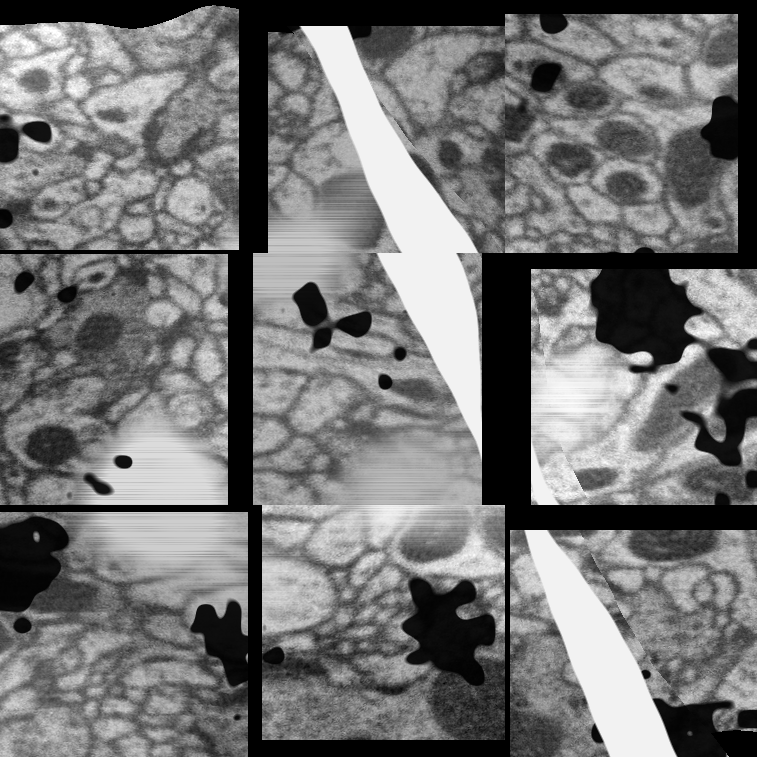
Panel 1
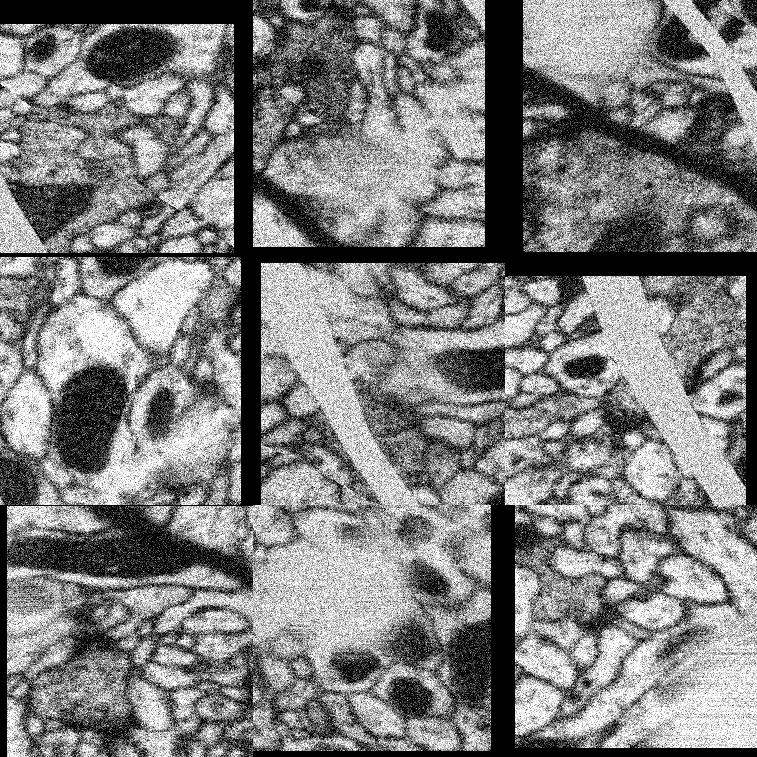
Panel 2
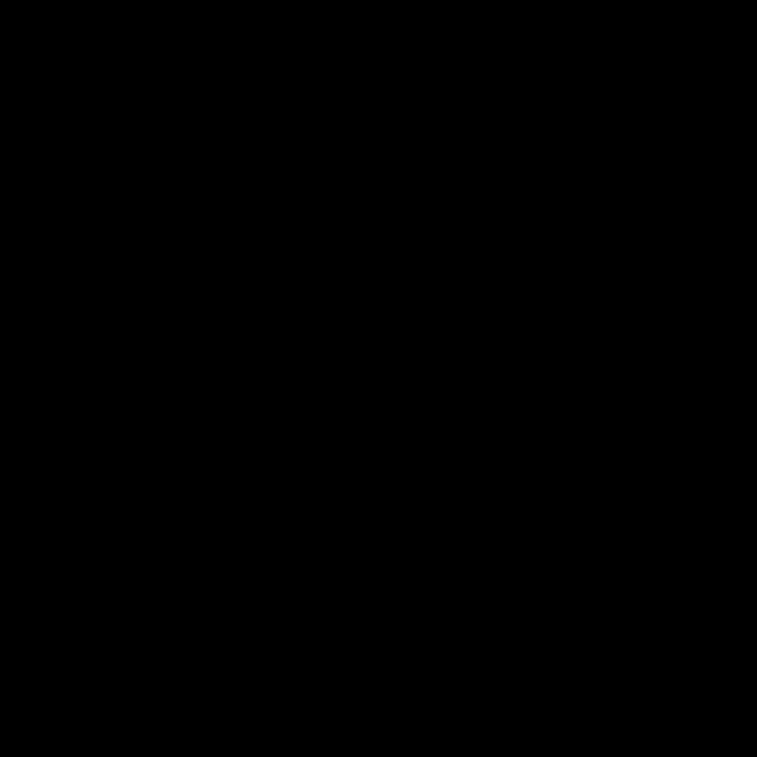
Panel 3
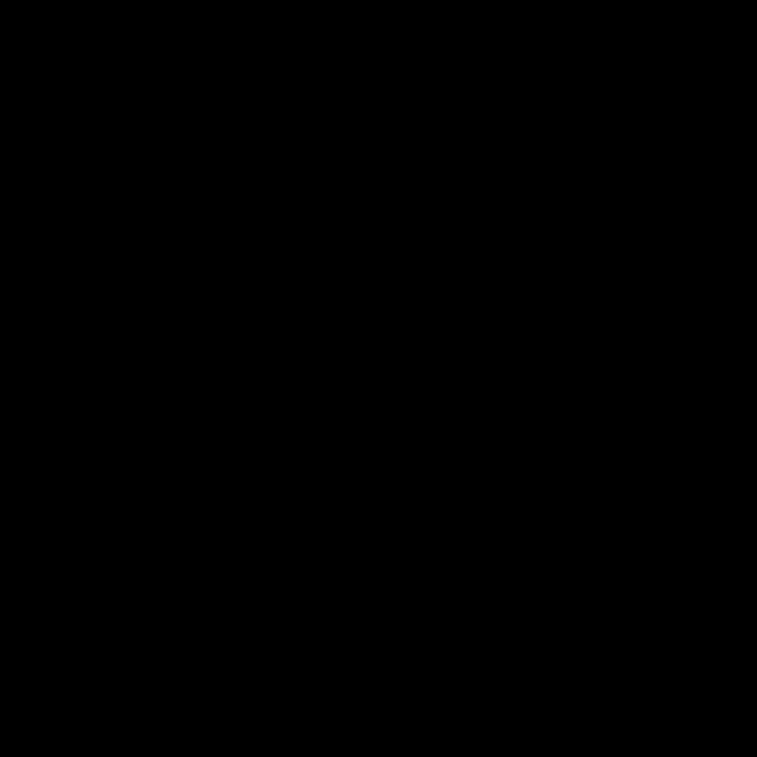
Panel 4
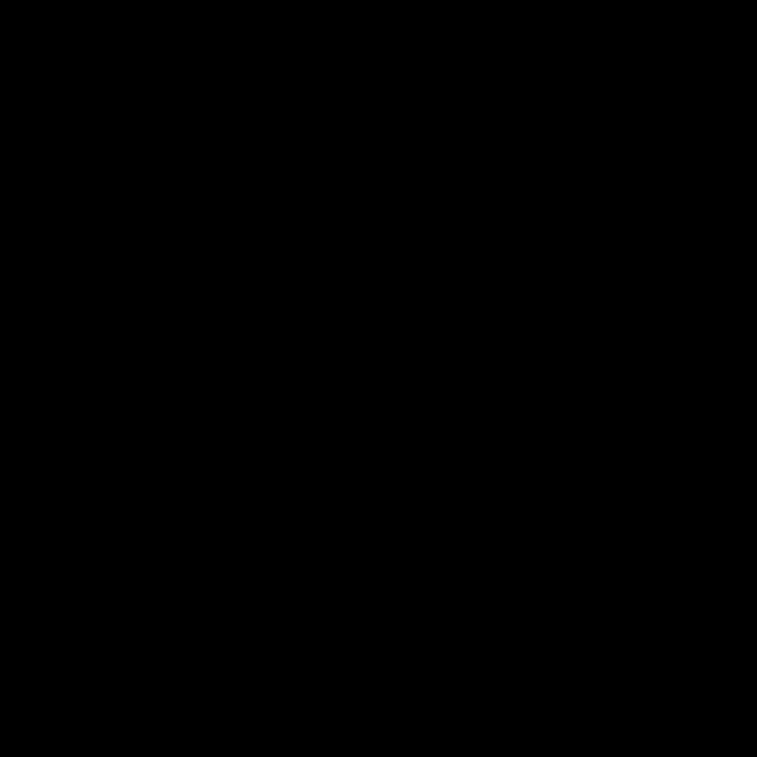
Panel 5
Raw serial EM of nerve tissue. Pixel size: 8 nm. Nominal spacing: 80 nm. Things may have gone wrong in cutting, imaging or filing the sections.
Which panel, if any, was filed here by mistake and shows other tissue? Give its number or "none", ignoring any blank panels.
none

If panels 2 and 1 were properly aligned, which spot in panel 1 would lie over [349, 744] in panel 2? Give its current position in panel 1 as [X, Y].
[577, 236]

